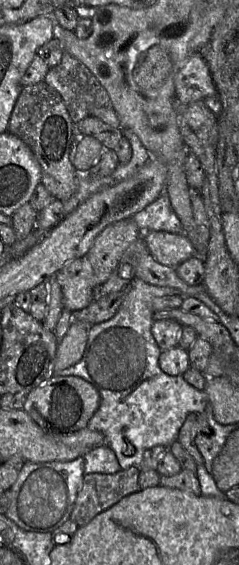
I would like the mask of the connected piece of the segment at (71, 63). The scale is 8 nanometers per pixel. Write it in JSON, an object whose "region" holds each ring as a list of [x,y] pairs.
{"region":[[[65,51],[61,62],[48,70],[44,82],[60,94],[76,126],[95,107],[112,107],[107,91],[90,70]]]}

